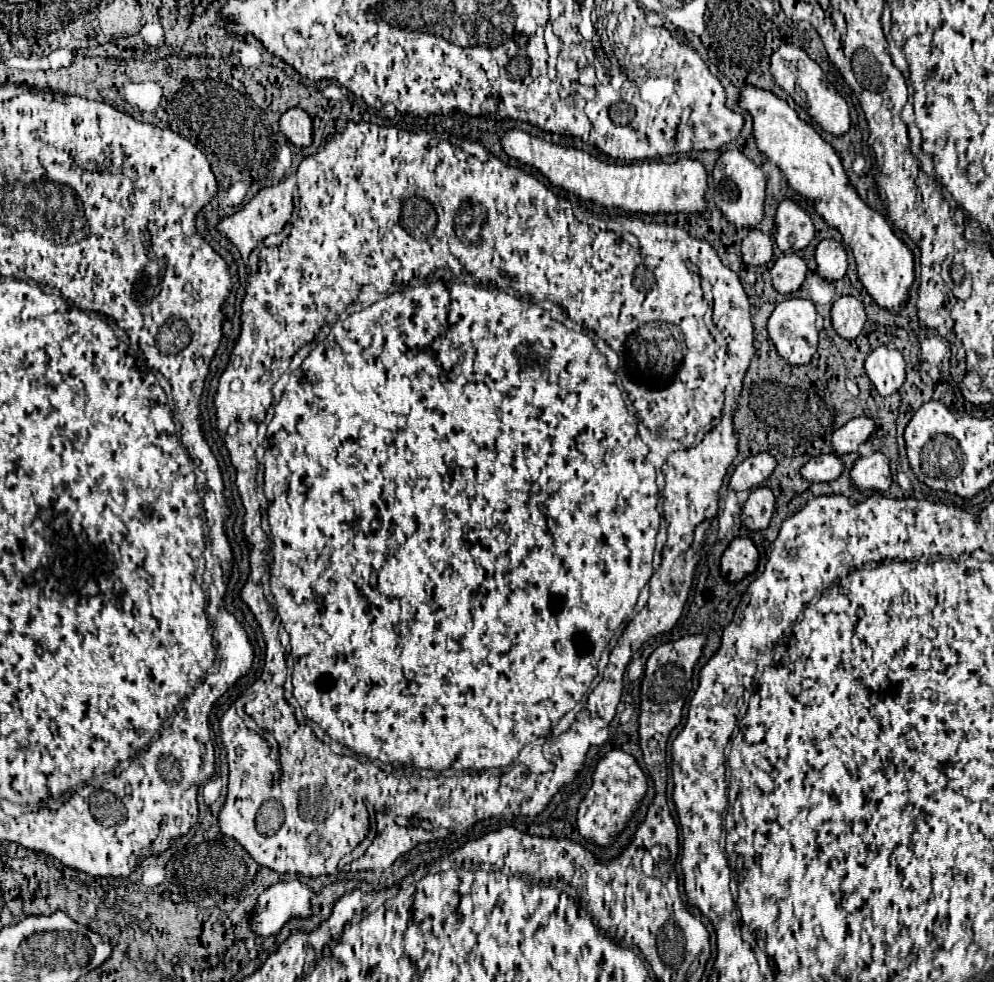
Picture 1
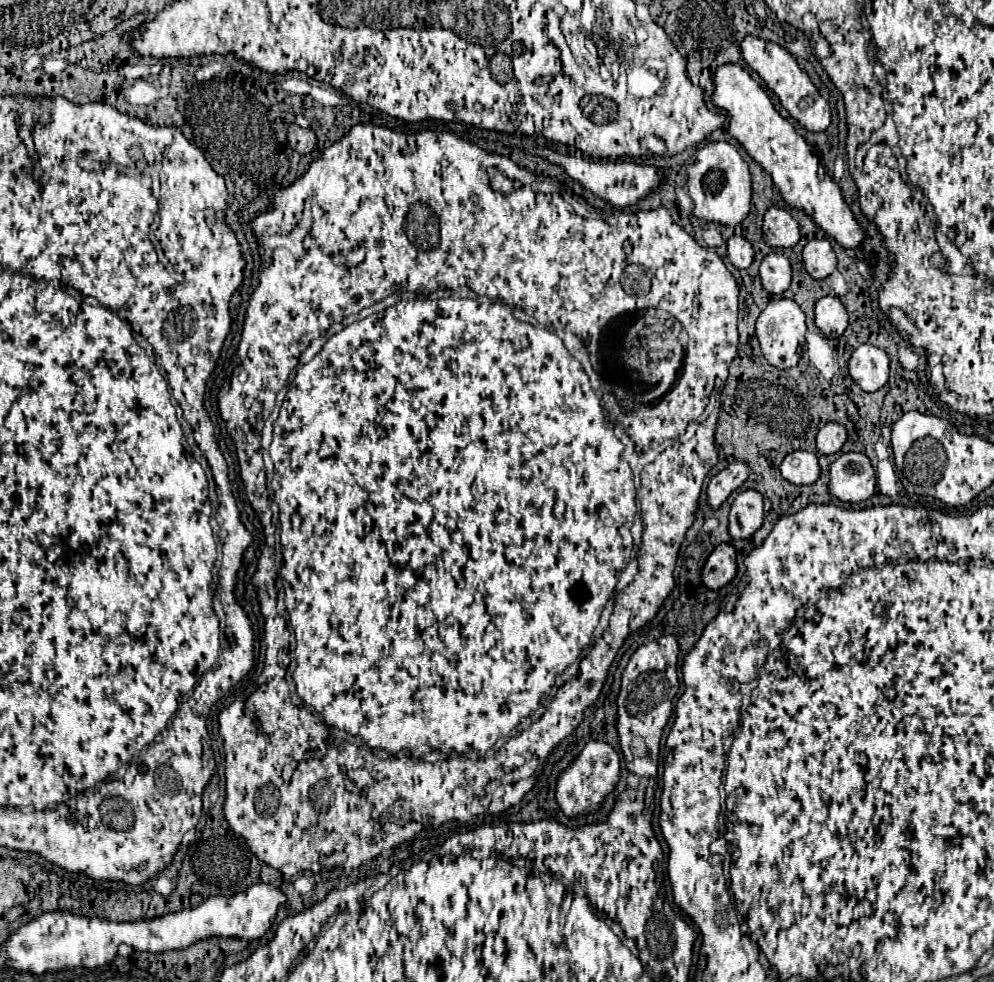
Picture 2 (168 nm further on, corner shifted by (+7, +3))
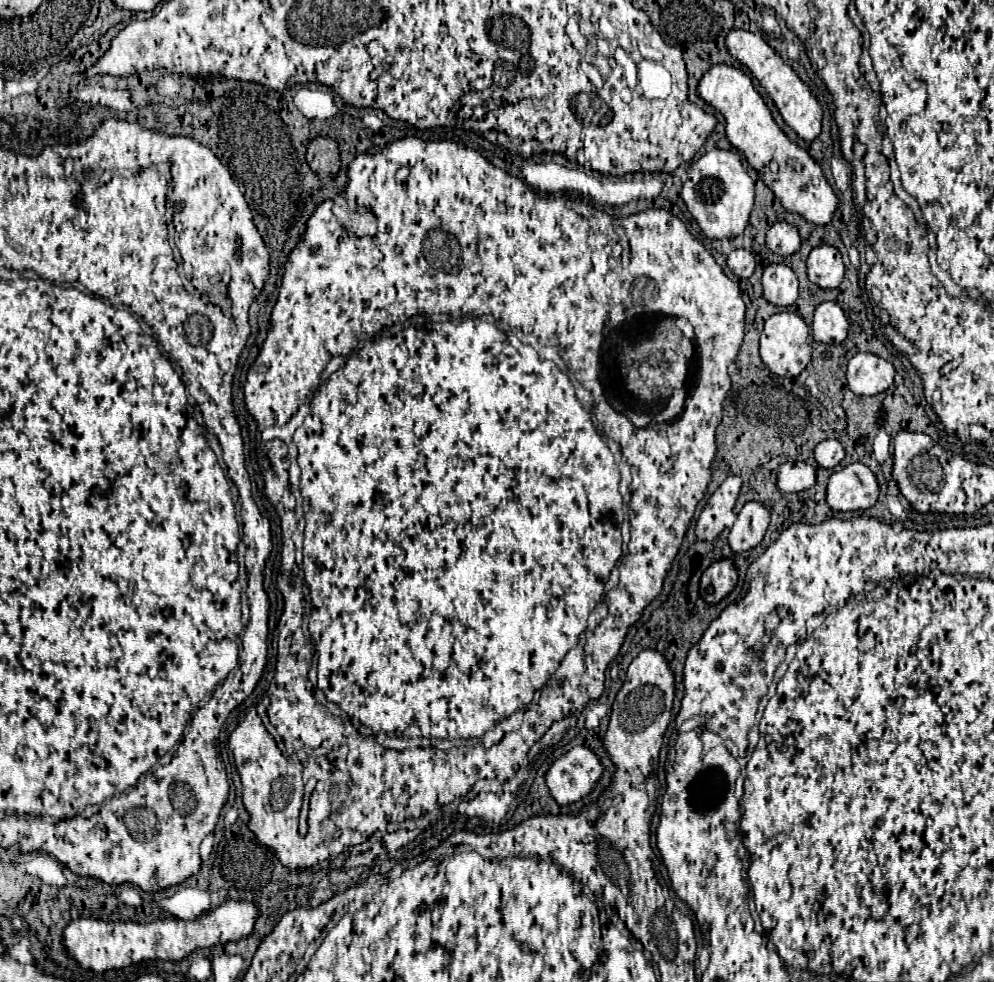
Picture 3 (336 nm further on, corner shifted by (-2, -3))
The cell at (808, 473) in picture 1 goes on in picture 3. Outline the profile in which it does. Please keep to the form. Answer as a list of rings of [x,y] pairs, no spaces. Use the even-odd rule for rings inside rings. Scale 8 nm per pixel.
[[[784,462],[778,468],[776,486],[780,492],[802,492],[816,484],[816,470],[806,462]]]

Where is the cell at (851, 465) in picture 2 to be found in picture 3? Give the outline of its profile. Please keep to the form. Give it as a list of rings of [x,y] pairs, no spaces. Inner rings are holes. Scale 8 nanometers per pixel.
[[[854,462],[830,476],[826,488],[826,504],[834,512],[852,512],[866,510],[878,500],[878,482],[872,470]]]

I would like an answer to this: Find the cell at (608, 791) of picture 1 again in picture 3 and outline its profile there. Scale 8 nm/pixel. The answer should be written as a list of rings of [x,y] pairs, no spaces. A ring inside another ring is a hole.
[[[574,746],[556,758],[546,772],[546,786],[552,798],[566,806],[590,794],[602,776],[602,764],[590,748]]]

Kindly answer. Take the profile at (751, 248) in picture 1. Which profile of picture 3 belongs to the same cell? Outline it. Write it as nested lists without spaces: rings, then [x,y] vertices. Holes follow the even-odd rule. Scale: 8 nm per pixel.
[[[738,248],[738,250],[732,250],[728,254],[726,264],[728,264],[728,268],[732,270],[734,276],[738,276],[738,278],[750,278],[752,272],[754,272],[756,260],[754,260],[754,256],[748,250]]]

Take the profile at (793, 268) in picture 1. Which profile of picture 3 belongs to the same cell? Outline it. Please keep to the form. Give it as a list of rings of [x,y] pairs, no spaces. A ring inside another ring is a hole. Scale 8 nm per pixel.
[[[770,264],[762,274],[764,298],[780,308],[792,306],[798,298],[798,278],[786,264]]]

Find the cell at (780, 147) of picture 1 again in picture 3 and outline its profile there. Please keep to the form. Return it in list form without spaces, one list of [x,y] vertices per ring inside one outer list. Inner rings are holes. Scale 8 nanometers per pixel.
[[[716,64],[704,72],[696,92],[706,104],[724,116],[728,142],[744,154],[746,162],[754,170],[758,170],[762,182],[774,192],[774,196],[788,212],[796,212],[812,224],[830,224],[838,204],[834,190],[826,182],[820,166],[812,160],[812,156],[790,142],[788,136],[778,128],[768,106],[752,86],[750,76],[734,66]]]

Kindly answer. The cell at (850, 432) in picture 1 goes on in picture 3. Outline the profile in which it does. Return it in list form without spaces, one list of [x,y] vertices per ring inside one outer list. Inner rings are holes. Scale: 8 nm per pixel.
[[[824,440],[816,446],[814,450],[814,460],[818,462],[820,468],[834,470],[844,458],[844,448],[838,440]]]

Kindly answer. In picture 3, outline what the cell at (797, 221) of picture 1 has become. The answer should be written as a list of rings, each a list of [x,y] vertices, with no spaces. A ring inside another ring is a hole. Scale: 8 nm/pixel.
[[[776,222],[770,226],[768,234],[766,234],[766,246],[774,252],[774,254],[782,254],[782,256],[790,256],[800,248],[802,240],[798,230],[788,224],[788,222]]]

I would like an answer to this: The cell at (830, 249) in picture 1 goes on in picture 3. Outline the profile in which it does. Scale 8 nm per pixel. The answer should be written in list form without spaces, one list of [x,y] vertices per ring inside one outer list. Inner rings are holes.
[[[816,246],[806,260],[808,280],[824,290],[838,288],[844,278],[844,262],[834,246]]]

